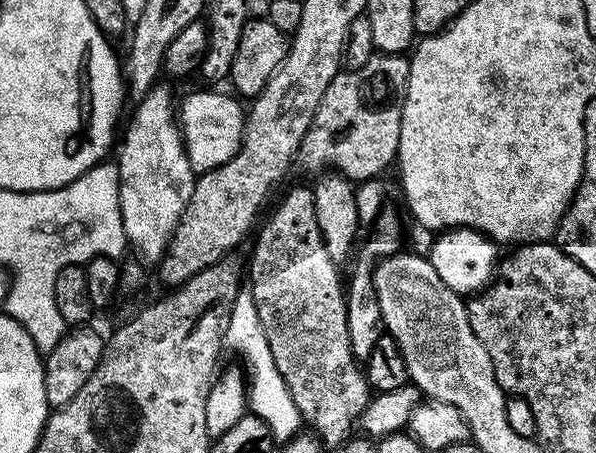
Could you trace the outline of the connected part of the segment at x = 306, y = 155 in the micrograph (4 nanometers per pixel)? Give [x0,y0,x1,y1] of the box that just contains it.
[295,53,409,181]

